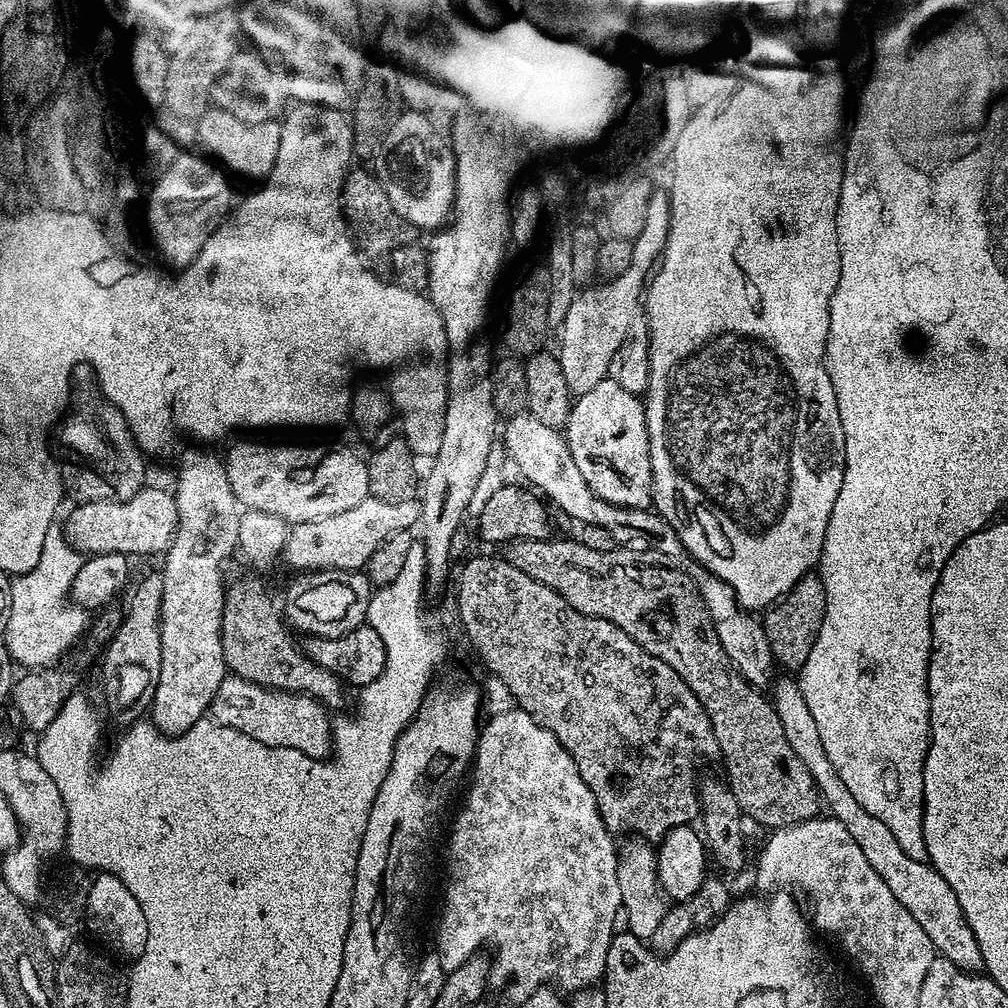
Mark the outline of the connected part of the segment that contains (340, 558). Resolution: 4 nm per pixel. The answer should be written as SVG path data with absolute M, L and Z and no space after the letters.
M369 495L362 502L358 502L353 510L346 510L345 513L336 514L331 518L324 518L320 522L304 523L304 527L312 528L312 536L320 536L320 564L336 564L336 566L357 566L362 567L362 562L371 562L373 554L392 536L401 535L409 531L408 528L415 526L421 521L421 501L413 499L410 501L384 502Z

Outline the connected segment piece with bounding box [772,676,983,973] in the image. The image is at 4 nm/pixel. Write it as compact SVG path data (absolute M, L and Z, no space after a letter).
M790 676L779 677L773 685L774 696L772 703L774 710L778 714L782 730L785 731L786 742L794 749L794 754L801 758L806 766L821 801L825 807L829 808L831 817L842 822L842 826L849 831L854 842L858 843L858 848L862 850L870 866L874 867L874 872L882 878L891 894L898 902L910 911L918 926L925 931L930 939L937 955L943 959L953 962L954 965L963 969L964 972L975 972L983 969L981 951L978 950L977 939L974 932L970 930L965 916L962 914L961 906L958 905L958 898L954 895L954 890L949 886L936 868L928 864L927 861L912 859L898 844L894 834L878 818L870 814L858 804L854 794L846 787L846 782L838 775L831 765L830 758L827 757L826 750L823 749L822 740L819 737L818 726L815 725L814 718L806 698L802 696L799 683Z

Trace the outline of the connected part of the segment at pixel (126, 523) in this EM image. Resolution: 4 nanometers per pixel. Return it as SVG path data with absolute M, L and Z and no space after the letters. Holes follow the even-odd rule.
M174 497L171 500L156 500L156 524L148 524L148 540L144 540L144 536L140 536L140 540L132 540L132 532L136 532L132 524L136 524L140 516L148 516L148 520L152 520L152 500L140 500L140 504L135 504L133 500L121 502L113 498L103 504L81 504L73 509L68 521L62 524L64 537L77 552L89 557L114 554L112 548L124 548L121 554L127 557L131 557L128 548L140 548L140 558L148 558L155 552L164 554L171 547L179 525L178 506ZM120 536L124 536L124 540L120 540Z

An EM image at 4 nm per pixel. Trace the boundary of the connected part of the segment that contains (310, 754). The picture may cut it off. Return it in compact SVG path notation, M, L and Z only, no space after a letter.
M228 674L213 698L211 719L230 730L238 730L271 748L298 750L309 760L327 760L332 754L332 726L323 704L299 693L277 692Z

